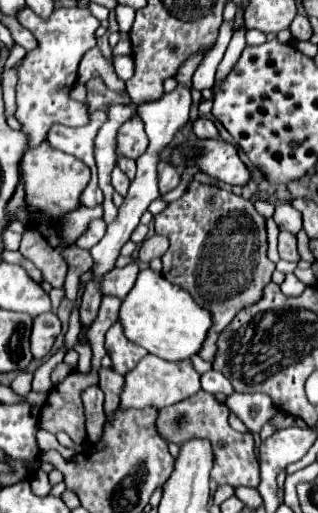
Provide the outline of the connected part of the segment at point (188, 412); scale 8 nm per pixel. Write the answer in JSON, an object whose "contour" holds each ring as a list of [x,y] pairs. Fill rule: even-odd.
{"contour":[[[200,390],[198,394],[194,394],[192,398],[186,398],[184,402],[176,402],[176,406],[166,406],[164,410],[158,410],[158,418],[156,418],[156,432],[160,432],[160,436],[170,444],[184,444],[182,432],[186,432],[186,442],[192,438],[204,438],[212,444],[212,454],[214,454],[214,466],[212,466],[212,474],[210,480],[214,480],[216,484],[230,484],[232,488],[236,486],[250,486],[256,488],[260,482],[260,466],[258,466],[258,458],[256,458],[256,450],[254,450],[254,436],[250,432],[236,432],[230,424],[228,424],[228,406],[224,402],[218,402],[214,394],[208,394],[204,390]],[[176,416],[184,416],[186,424],[184,426],[174,426],[172,418]]]}

